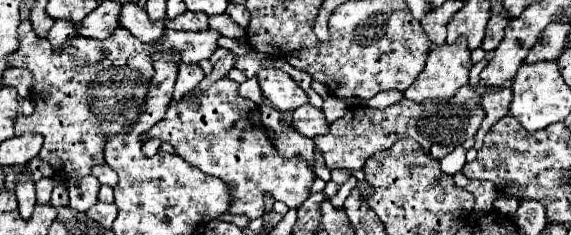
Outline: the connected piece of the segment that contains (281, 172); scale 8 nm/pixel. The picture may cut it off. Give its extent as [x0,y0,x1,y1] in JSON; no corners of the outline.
[141,77,315,219]

